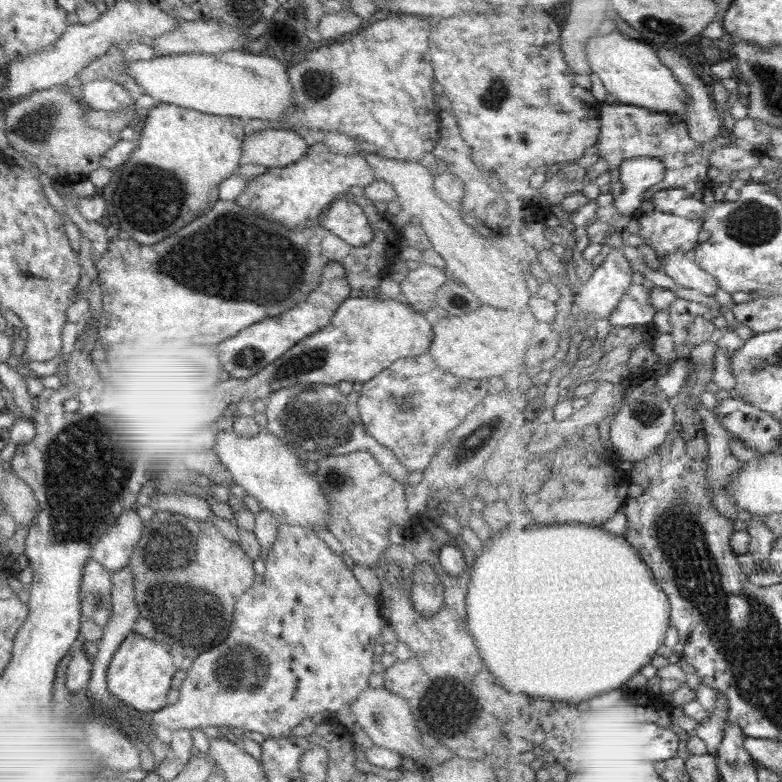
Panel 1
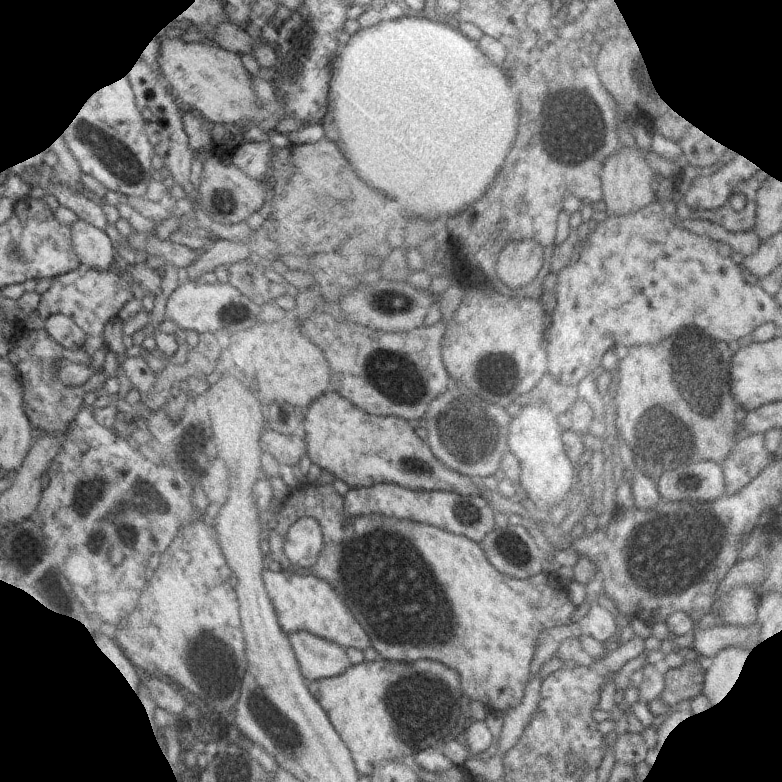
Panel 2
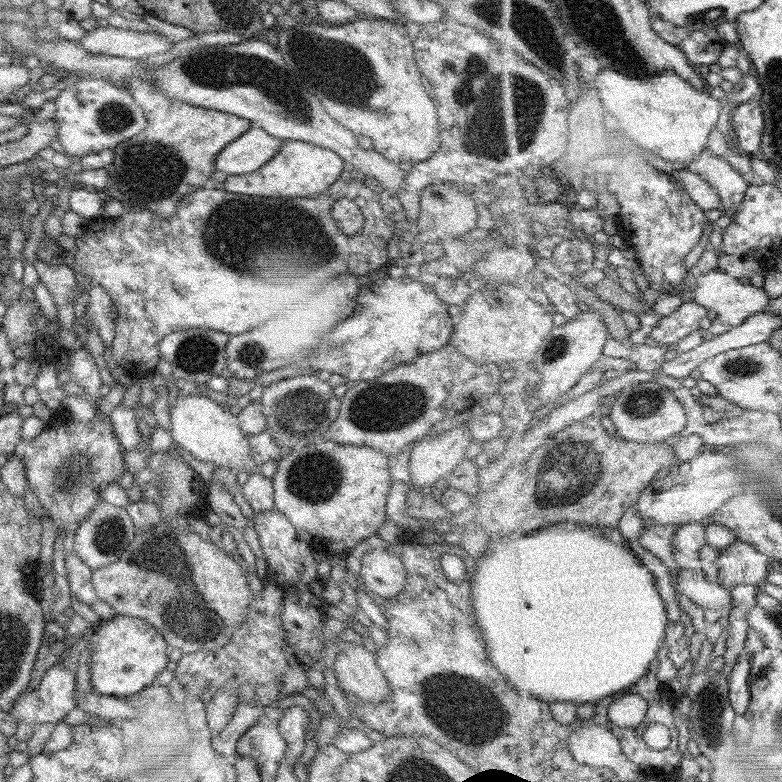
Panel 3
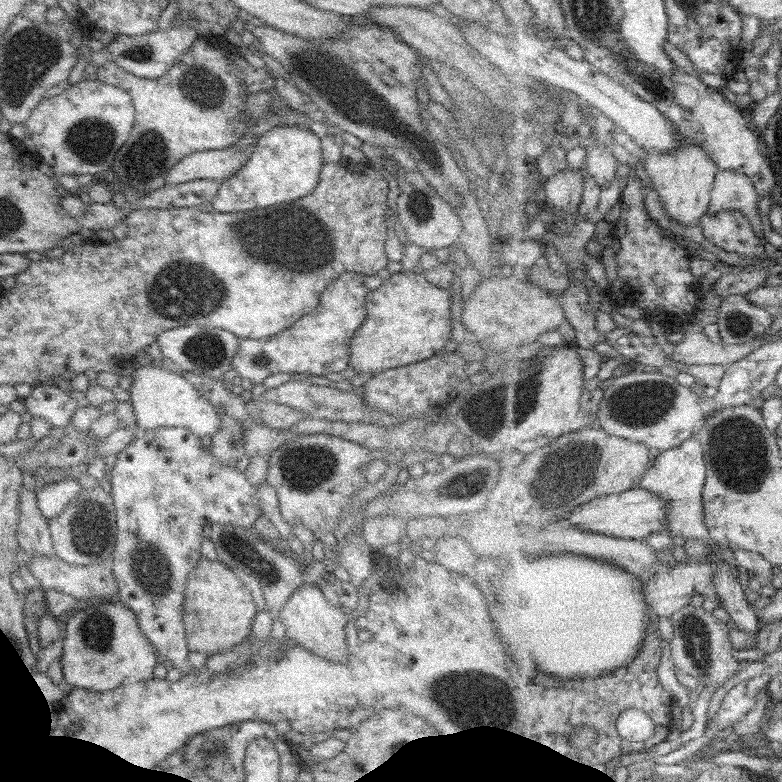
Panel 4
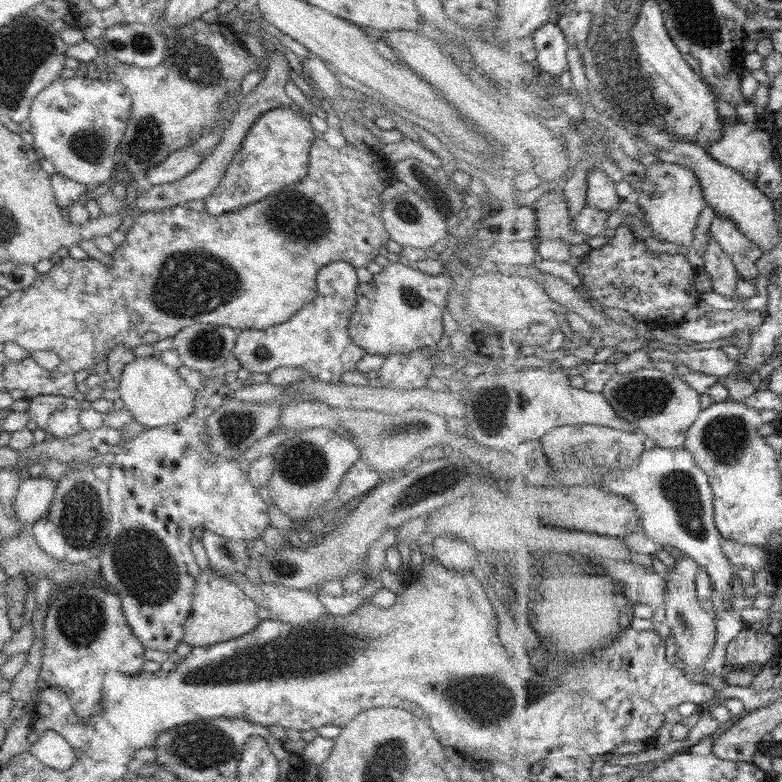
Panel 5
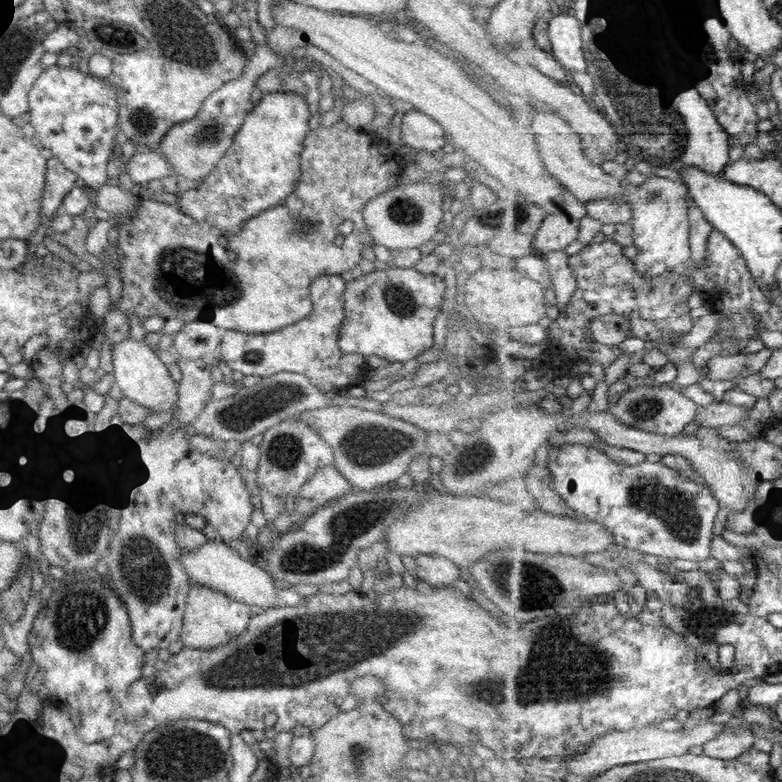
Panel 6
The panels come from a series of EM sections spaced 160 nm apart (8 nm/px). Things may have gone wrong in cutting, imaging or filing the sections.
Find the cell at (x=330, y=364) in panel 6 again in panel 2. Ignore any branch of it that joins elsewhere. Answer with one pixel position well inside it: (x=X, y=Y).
(x=471, y=516)

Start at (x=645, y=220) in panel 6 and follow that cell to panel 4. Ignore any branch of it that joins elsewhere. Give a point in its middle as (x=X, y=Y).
(x=684, y=180)

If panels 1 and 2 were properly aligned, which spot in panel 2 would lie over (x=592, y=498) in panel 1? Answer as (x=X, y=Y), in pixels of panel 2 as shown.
(x=323, y=174)

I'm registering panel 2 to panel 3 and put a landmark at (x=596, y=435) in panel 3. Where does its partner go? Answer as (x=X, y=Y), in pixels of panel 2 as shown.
(x=278, y=215)

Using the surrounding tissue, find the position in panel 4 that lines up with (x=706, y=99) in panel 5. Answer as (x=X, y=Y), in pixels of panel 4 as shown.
(x=705, y=106)

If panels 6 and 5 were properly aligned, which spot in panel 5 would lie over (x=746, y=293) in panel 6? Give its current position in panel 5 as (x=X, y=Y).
(x=749, y=291)

